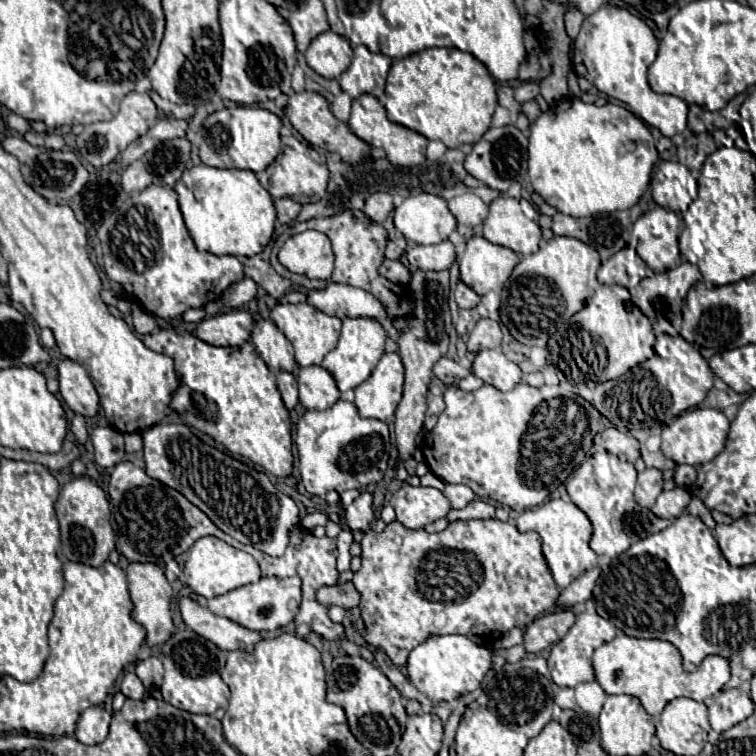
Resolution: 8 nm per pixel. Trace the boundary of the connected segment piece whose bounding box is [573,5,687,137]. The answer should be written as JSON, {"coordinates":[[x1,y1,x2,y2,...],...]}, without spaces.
{"coordinates":[[605,5,585,17,581,33,575,39,573,63,577,73,591,81,601,93,623,101,633,115,643,119,647,125,657,127,665,137,675,137,687,127,687,103,673,95,651,91,647,83,647,67,655,61,655,55,657,39,645,21,627,9]]}

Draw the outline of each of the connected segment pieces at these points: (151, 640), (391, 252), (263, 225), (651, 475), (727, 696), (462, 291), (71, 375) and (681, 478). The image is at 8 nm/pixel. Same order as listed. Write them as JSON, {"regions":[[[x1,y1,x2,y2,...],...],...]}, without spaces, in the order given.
{"regions":[[[129,563,127,569,127,581,129,581,129,593,133,599,133,617,137,623,141,623,147,631,147,641,145,645,161,645,169,639,171,631,173,631,173,621,171,621,171,595,173,589,165,577,165,573,155,565,155,563]],[[403,237,389,239,389,241,387,241,387,249,385,249,385,257,387,257,387,259,399,259,399,257,403,255,405,247,407,247,407,243,405,243]],[[199,165,183,173,183,177,175,183,175,191,179,195,183,221,199,251,253,257,271,241,275,225,273,199,261,187,253,171]],[[647,467,643,473,639,473,635,487,635,501,639,505,653,507,661,491,663,491,663,473,659,469]],[[725,689,719,691,709,705,709,723,717,733,723,733,743,719,751,717,753,711,755,703,751,701,749,693,741,689]],[[459,281,457,283,457,289,455,289,455,301,457,301,457,305,461,309,473,309,473,307,479,305,481,297,473,289,469,289,465,283]],[[69,359,59,363,59,391,67,407,75,415,95,417,99,411,99,395,87,375,87,371]],[[677,465,675,469,675,483,679,487,687,487,697,479,697,469,691,465]]]}

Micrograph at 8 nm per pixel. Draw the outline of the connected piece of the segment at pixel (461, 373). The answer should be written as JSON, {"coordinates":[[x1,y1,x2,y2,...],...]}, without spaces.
{"coordinates":[[441,357,435,367,433,367,433,375,437,379,441,379,445,385,457,385,463,377,469,375,469,369,463,369,459,363,455,363,453,359]]}

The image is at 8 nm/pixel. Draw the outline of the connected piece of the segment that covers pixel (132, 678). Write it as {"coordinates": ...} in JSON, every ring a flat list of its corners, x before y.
{"coordinates":[[125,673,119,689,127,699,141,699,143,693,145,693,145,687,143,687,141,679,135,673]]}

